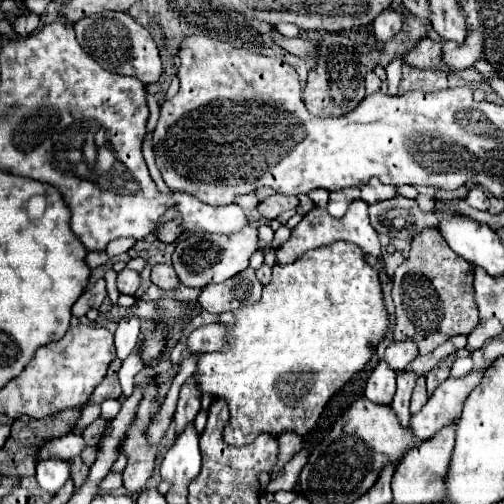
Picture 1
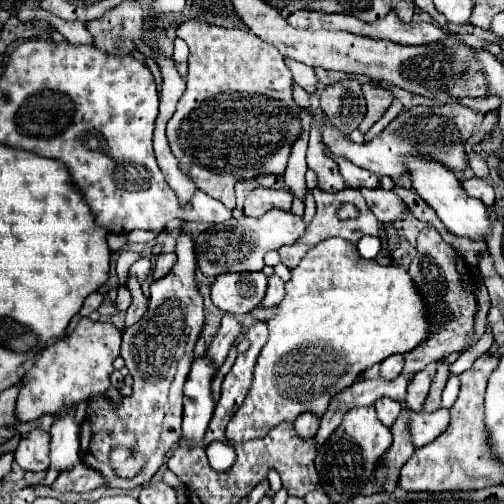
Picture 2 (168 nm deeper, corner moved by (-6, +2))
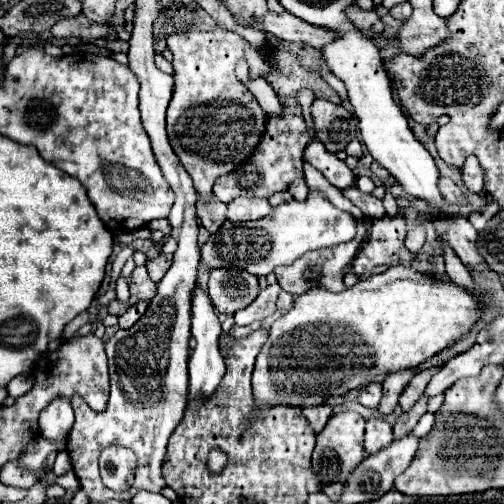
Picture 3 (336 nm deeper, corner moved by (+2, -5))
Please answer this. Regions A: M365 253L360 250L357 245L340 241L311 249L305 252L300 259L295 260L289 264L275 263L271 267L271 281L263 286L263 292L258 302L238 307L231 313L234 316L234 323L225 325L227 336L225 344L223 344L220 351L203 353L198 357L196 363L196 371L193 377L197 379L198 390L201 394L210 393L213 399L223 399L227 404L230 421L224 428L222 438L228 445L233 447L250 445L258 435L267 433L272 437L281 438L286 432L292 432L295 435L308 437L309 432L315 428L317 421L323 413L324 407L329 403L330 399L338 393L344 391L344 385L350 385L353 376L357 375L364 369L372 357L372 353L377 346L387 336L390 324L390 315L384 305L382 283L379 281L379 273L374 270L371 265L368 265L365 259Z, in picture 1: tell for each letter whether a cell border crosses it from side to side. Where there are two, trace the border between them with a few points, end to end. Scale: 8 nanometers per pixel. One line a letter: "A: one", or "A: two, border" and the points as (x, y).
A: one

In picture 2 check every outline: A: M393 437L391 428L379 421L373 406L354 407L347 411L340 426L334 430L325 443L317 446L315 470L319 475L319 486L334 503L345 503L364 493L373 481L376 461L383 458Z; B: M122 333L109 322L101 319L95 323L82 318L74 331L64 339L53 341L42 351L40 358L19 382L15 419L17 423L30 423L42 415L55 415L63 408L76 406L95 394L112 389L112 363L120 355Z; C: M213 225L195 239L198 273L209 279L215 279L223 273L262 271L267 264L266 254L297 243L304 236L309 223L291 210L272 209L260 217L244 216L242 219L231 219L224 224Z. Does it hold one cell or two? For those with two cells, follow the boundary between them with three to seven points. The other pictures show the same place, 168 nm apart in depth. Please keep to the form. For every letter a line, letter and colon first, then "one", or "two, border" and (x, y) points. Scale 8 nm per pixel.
A: one
B: one
C: one

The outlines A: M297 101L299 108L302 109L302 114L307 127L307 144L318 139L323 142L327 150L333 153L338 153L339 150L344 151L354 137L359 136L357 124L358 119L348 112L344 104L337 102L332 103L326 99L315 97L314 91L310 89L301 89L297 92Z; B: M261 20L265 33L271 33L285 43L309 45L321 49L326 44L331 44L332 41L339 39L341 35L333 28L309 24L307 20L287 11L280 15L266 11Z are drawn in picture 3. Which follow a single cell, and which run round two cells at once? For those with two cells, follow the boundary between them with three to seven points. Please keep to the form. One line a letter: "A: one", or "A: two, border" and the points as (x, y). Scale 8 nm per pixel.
A: two, border (315, 97), (310, 107), (310, 113), (317, 138)
B: one

